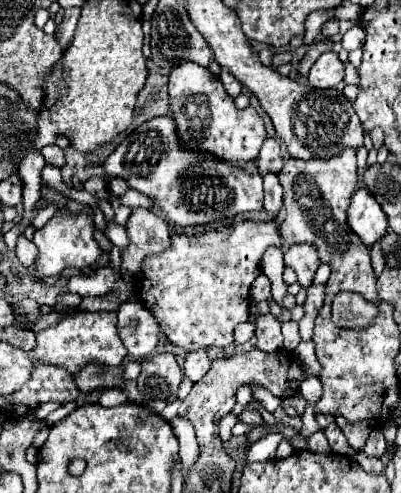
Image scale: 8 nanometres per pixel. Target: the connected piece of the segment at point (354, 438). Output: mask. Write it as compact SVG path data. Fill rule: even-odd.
M336 416L336 424L338 424L338 428L346 434L348 444L350 444L352 448L356 448L356 450L360 450L360 448L364 446L364 442L366 442L366 438L368 438L368 434L370 434L370 430L372 430L372 426L366 426L366 422L350 424L350 422L346 422L342 416Z

